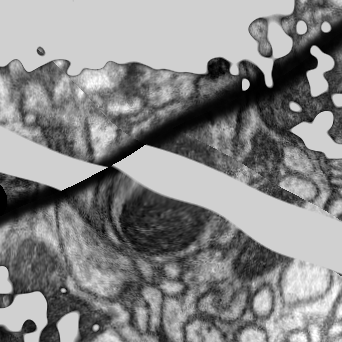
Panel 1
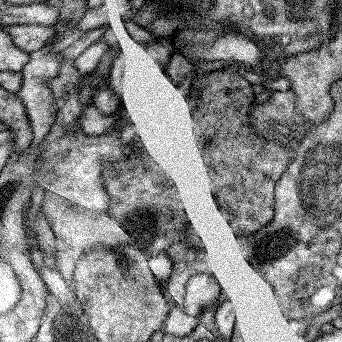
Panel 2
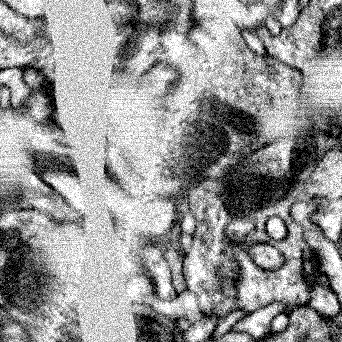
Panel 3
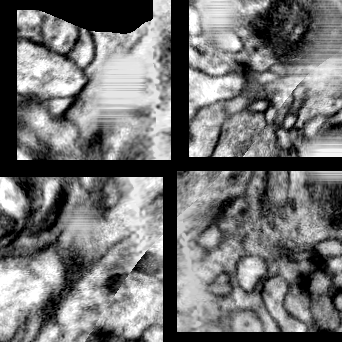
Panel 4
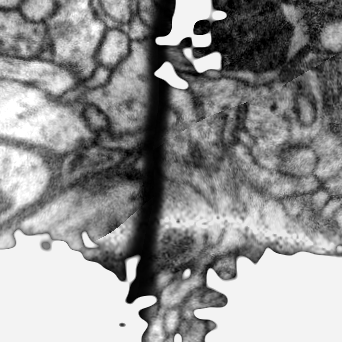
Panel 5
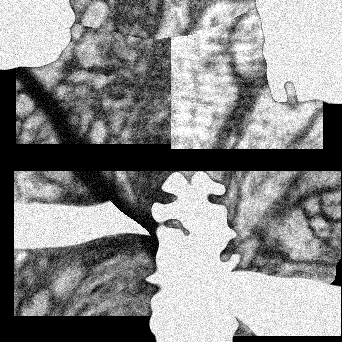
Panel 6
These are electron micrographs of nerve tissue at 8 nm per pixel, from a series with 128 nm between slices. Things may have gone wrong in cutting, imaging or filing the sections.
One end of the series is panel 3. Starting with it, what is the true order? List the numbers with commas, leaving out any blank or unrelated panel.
3, 1, 2, 4, 5, 6

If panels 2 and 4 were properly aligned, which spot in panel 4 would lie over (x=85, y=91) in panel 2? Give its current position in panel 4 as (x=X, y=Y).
(x=129, y=128)

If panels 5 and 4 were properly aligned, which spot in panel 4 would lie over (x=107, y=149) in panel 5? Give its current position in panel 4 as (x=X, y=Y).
(x=88, y=187)

